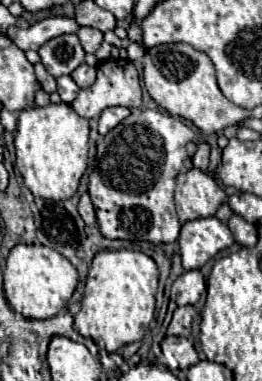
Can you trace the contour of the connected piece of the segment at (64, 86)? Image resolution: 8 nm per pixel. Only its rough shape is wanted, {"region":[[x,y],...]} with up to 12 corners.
{"region":[[70,75],[58,77],[58,95],[64,103],[76,99],[78,85]]}

